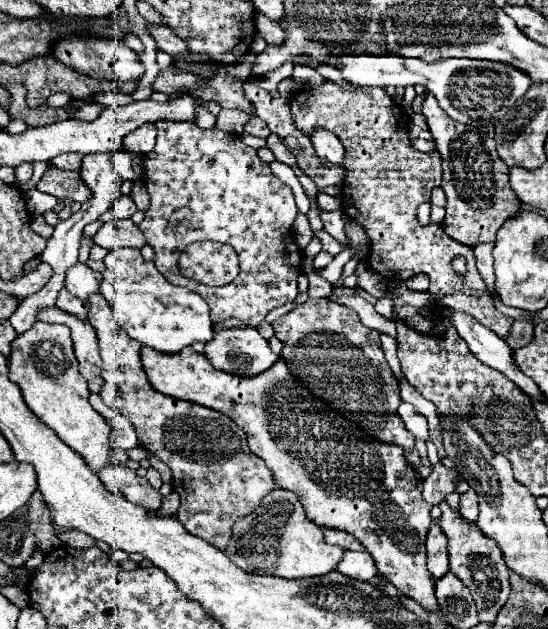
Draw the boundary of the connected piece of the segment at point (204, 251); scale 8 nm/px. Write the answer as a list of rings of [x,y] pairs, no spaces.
[[[196,242],[180,256],[180,272],[208,286],[224,286],[240,272],[238,256],[230,244]]]

